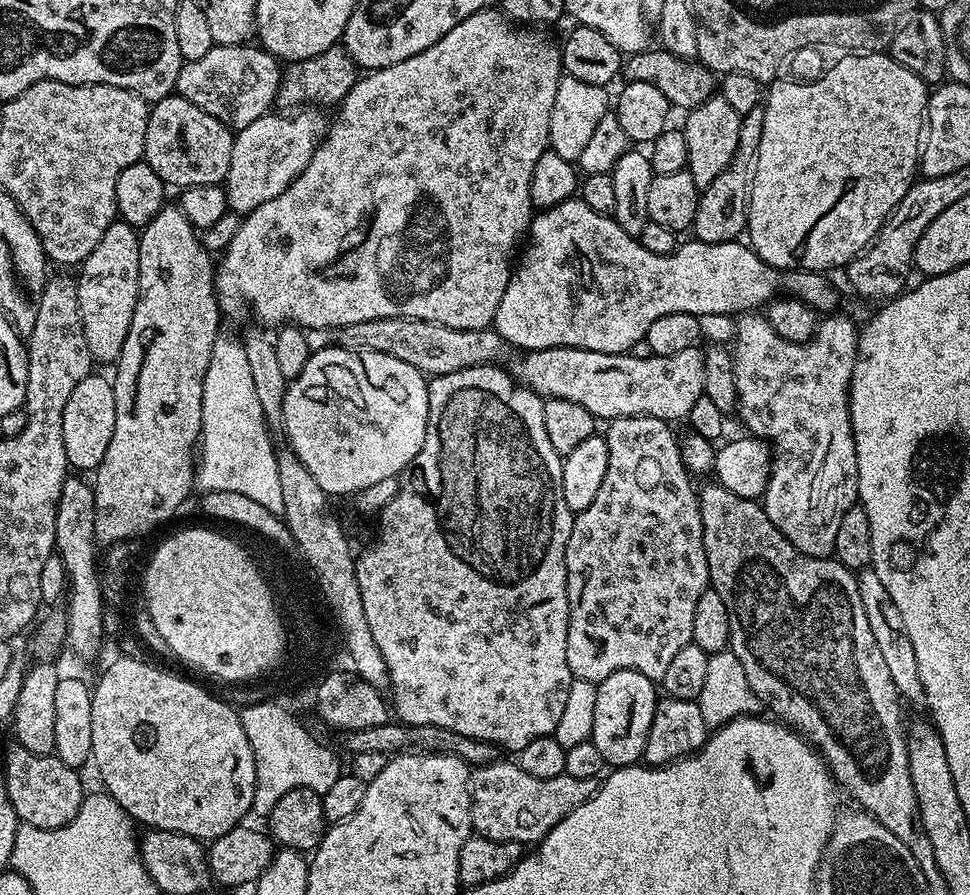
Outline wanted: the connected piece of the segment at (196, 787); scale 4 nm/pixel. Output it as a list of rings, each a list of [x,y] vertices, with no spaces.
[[[119,658],[104,673],[100,676],[100,681],[94,684],[92,688],[92,709],[90,710],[90,734],[92,735],[92,759],[91,763],[96,764],[96,768],[100,771],[100,780],[102,783],[103,791],[107,792],[108,795],[113,796],[117,802],[120,803],[126,811],[128,811],[129,816],[132,817],[133,821],[137,825],[145,824],[143,827],[145,829],[151,830],[153,828],[161,828],[162,830],[170,830],[171,832],[177,832],[178,834],[186,834],[187,836],[192,836],[195,840],[201,842],[211,842],[217,840],[222,834],[226,834],[231,828],[237,827],[241,823],[240,820],[244,815],[249,815],[252,812],[252,803],[254,802],[254,786],[256,785],[256,767],[254,766],[254,750],[250,750],[250,738],[246,738],[246,730],[242,730],[242,722],[240,721],[239,711],[234,707],[231,708],[224,700],[219,700],[216,696],[211,696],[204,688],[199,688],[192,680],[183,680],[180,676],[175,676],[172,672],[163,672],[160,668],[155,668],[152,664],[147,664],[144,658]]]

